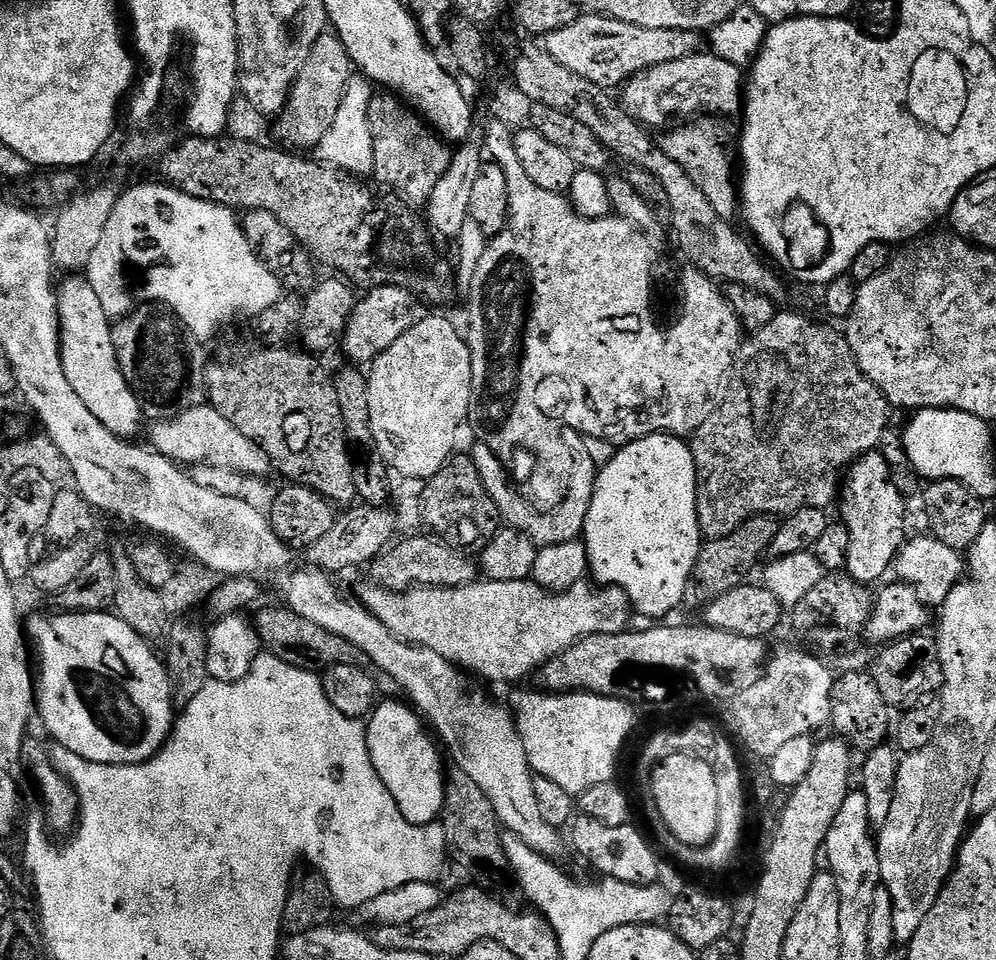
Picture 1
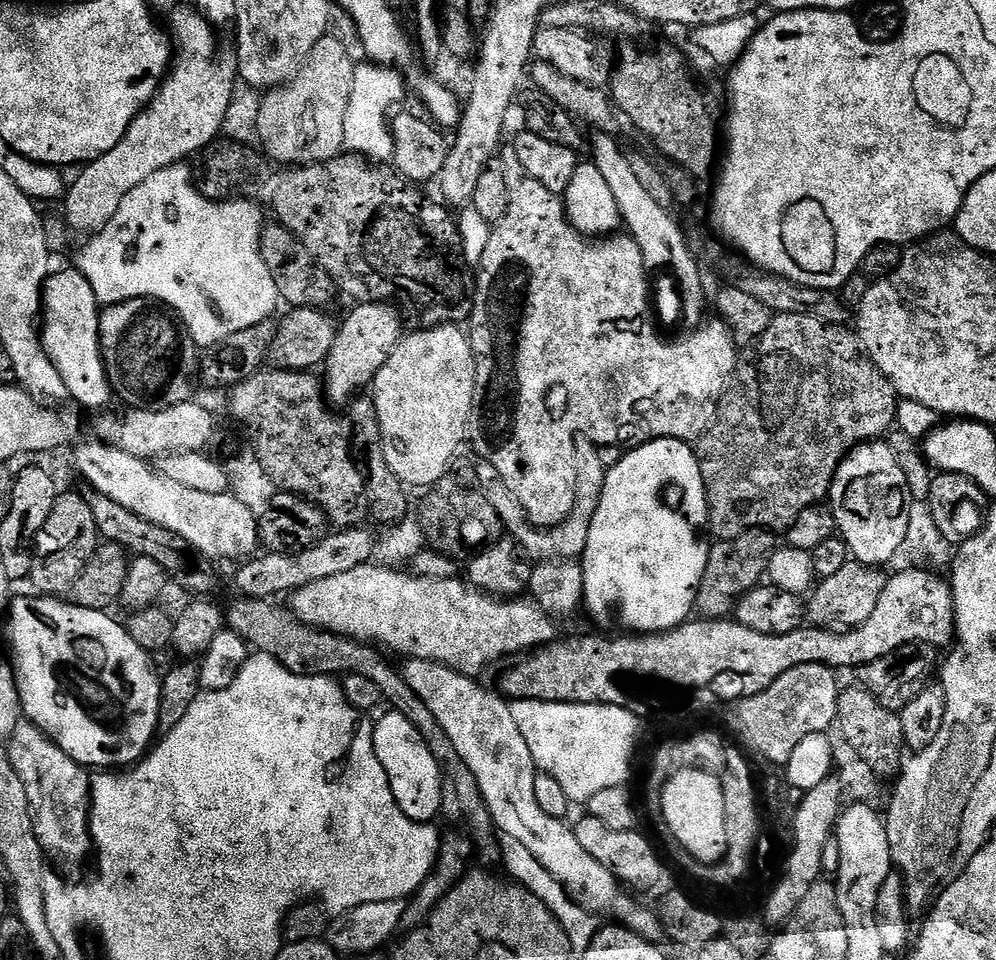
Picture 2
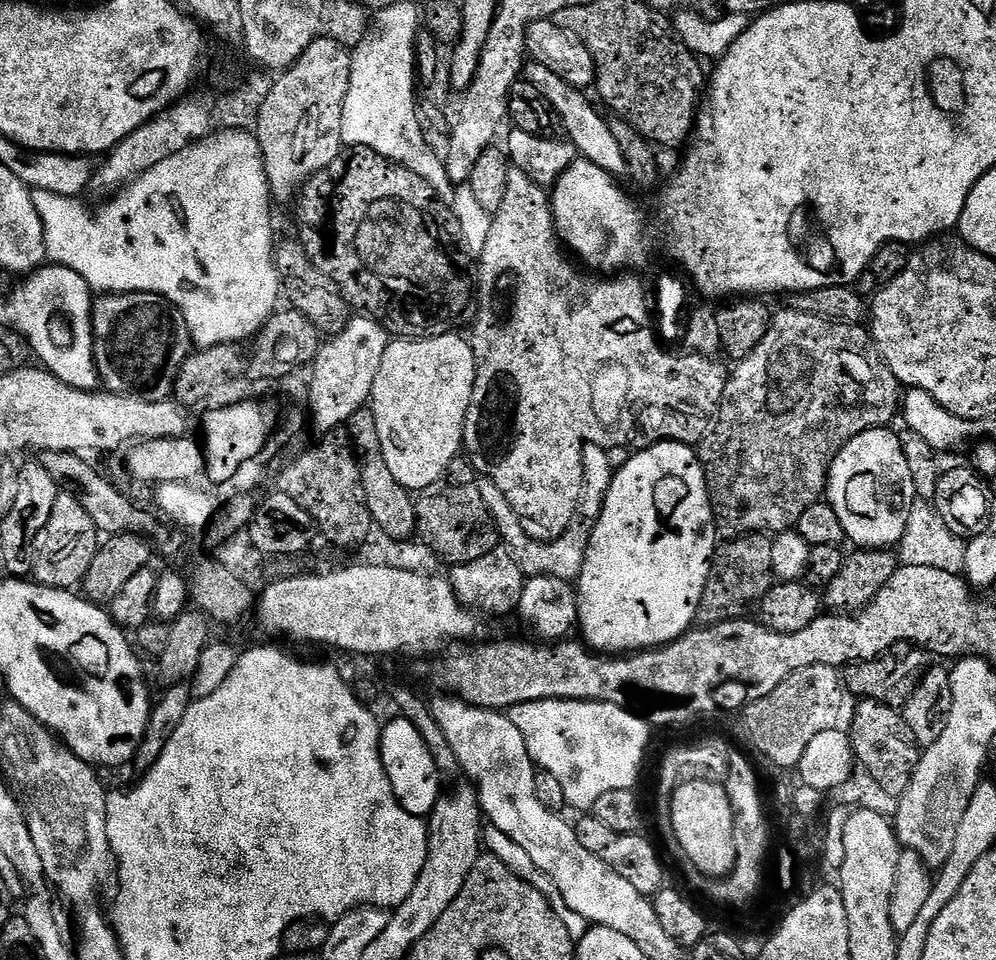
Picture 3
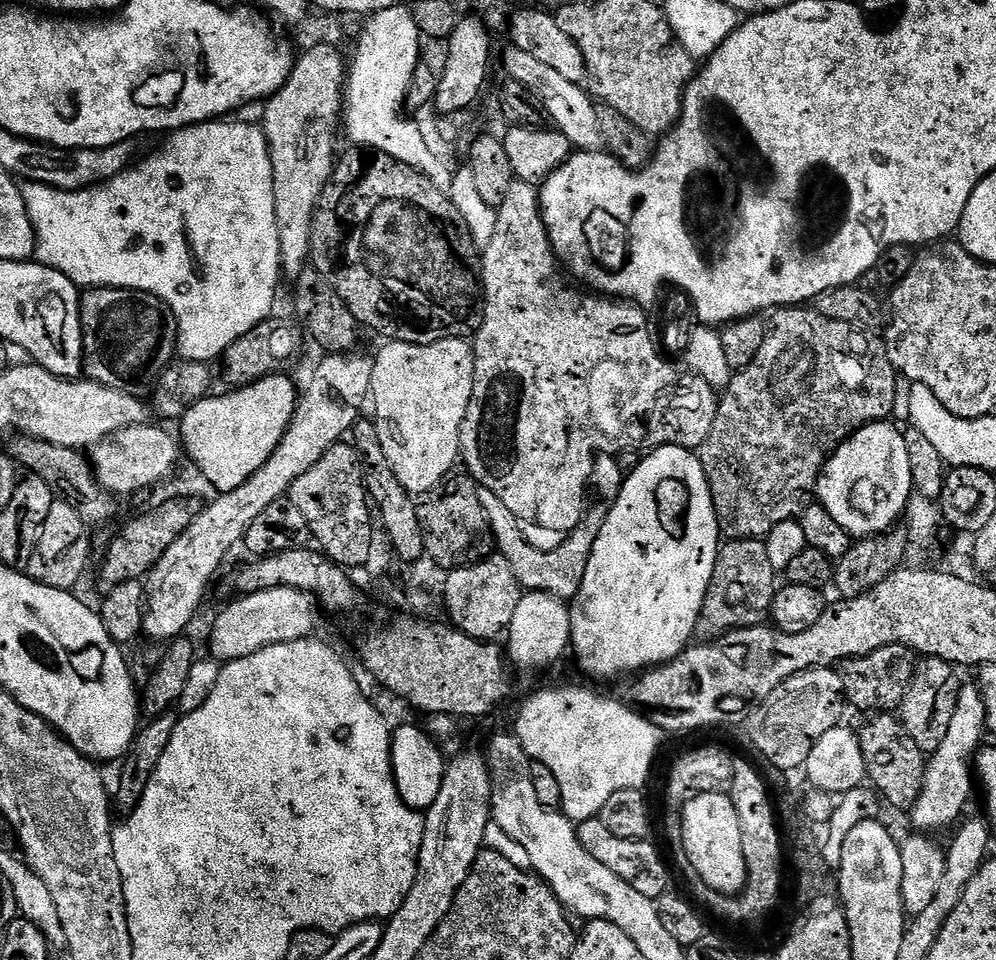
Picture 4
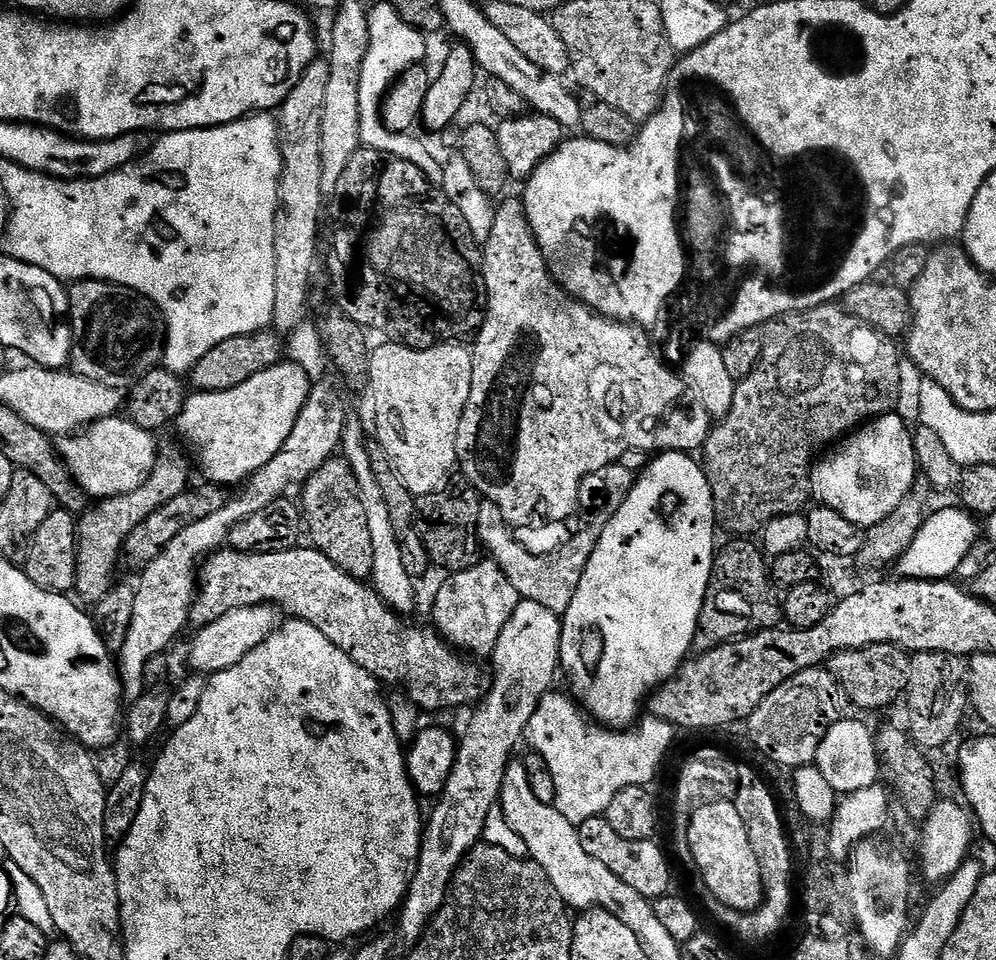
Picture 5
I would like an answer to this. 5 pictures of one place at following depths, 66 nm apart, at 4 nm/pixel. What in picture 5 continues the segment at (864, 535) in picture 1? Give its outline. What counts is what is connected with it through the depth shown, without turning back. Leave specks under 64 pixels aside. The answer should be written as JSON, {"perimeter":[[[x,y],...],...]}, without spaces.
{"perimeter":[[[897,414],[877,416],[875,420],[867,421],[832,450],[837,452],[829,451],[813,467],[812,492],[815,499],[817,496],[823,507],[838,510],[842,518],[850,518],[850,522],[859,528],[867,530],[882,522],[894,514],[898,502],[908,496],[918,479],[913,437],[910,424]]]}

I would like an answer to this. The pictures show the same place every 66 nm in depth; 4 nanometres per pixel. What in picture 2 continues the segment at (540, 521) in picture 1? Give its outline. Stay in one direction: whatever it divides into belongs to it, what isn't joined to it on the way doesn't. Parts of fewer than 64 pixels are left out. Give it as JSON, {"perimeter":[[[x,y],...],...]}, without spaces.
{"perimeter":[[[586,436],[576,438],[576,465],[578,466],[578,490],[574,510],[570,510],[570,518],[553,528],[537,528],[528,521],[528,515],[518,506],[518,498],[506,490],[502,478],[498,478],[498,470],[483,462],[476,464],[476,473],[482,494],[486,494],[486,502],[494,506],[498,518],[504,524],[505,533],[515,540],[521,552],[527,554],[533,561],[547,562],[549,560],[575,561],[583,557],[586,550],[586,538],[590,538],[590,522],[594,522],[594,514],[598,510],[598,502],[602,498],[602,486],[606,482],[608,468],[600,457],[601,449]]]}

